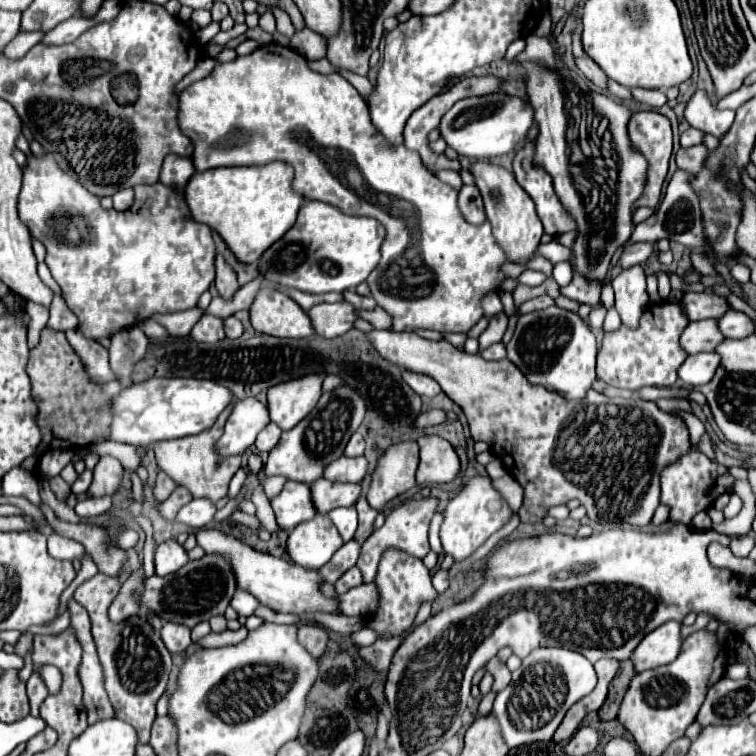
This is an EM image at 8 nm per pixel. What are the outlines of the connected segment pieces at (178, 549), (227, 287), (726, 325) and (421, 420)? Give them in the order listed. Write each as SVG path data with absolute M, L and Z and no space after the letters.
M168 540L156 548L154 562L156 562L156 574L168 576L168 574L174 574L176 570L180 570L182 566L186 566L190 562L190 558L188 558L188 552L176 540Z
M216 254L214 264L216 264L216 288L218 288L218 294L224 296L224 298L232 298L234 292L238 290L234 268L224 260L222 254Z
M728 310L724 316L718 318L718 330L726 338L744 338L754 332L754 322L738 310Z
M428 408L418 416L416 426L438 426L446 420L446 410L440 408Z

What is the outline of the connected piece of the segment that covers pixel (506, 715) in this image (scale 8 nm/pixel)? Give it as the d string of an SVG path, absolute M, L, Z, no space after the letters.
M552 646L532 650L522 660L522 666L516 672L512 672L512 682L496 694L492 708L492 714L496 716L502 728L502 738L508 744L508 748L552 740L568 708L586 694L590 694L594 686L594 666L580 652Z

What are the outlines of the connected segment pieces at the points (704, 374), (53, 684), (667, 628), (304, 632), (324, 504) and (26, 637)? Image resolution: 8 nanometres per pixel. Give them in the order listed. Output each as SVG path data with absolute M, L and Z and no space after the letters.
M714 352L688 356L678 370L678 378L690 388L708 384L712 380L716 368L718 368L718 362L720 362L720 358Z
M42 666L40 668L40 678L44 680L44 684L46 684L50 694L58 692L58 684L62 682L62 676L60 676L60 672L54 666Z
M666 622L652 630L634 650L632 660L636 672L644 672L648 668L658 668L662 664L670 664L682 648L682 624Z
M302 624L298 630L298 640L302 642L302 646L306 646L306 650L310 650L310 654L314 654L316 658L320 658L326 652L328 646L328 632L324 626L320 624Z
M320 478L312 486L314 494L314 506L318 506L320 514L328 514L334 508L340 506L354 506L360 498L362 486L360 484L342 484L342 482L330 482L326 478Z
M22 634L20 640L14 644L14 654L24 658L28 652L32 652L32 648L34 648L34 634Z

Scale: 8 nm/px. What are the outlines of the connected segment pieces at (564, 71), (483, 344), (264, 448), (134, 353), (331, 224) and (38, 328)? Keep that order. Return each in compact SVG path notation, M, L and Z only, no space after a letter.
M522 62L522 68L526 70L526 94L530 98L530 104L534 104L538 122L534 164L542 166L542 170L552 176L554 190L560 202L564 204L570 218L576 222L578 236L572 244L576 272L586 280L596 280L604 286L608 282L608 270L614 252L622 244L626 244L634 230L634 202L642 196L648 182L648 160L638 154L638 150L634 150L628 136L632 110L616 104L610 96L600 94L600 90L590 86L586 78L564 64L556 64L550 70L542 62Z
M500 312L500 314L496 314L492 320L490 320L490 324L488 324L488 328L480 334L480 352L482 350L486 350L488 346L492 346L492 344L496 344L496 342L500 342L502 340L502 336L504 336L504 332L506 332L506 324L508 324L508 316L504 314L504 312Z
M270 422L266 428L262 428L260 434L258 434L258 438L256 438L256 448L258 448L258 452L260 452L262 456L266 456L266 454L278 444L280 434L282 434L282 432L278 430L278 426L276 426L274 422Z
M138 326L128 330L120 330L118 336L112 338L110 346L110 368L116 374L116 380L122 388L132 386L132 374L138 360L144 358L148 348L148 338Z
M308 200L298 212L296 224L262 254L258 270L268 284L282 284L310 294L352 290L378 266L384 236L384 226L374 218L350 216L332 204Z
M28 302L26 304L26 312L30 316L30 326L28 326L28 348L34 350L38 346L38 340L40 340L40 334L42 334L42 328L46 326L48 322L48 310L34 304L34 302Z

